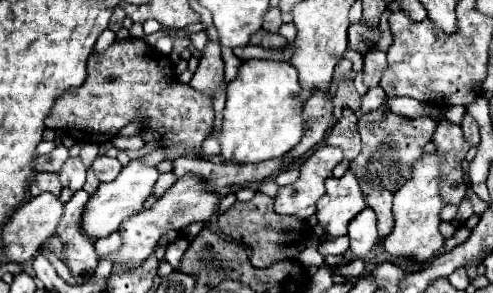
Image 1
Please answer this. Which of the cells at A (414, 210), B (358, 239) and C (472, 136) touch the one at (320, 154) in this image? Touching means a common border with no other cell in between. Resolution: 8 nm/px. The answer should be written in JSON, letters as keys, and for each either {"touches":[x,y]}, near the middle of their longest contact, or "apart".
{"A":"apart","B":"apart","C":"apart"}

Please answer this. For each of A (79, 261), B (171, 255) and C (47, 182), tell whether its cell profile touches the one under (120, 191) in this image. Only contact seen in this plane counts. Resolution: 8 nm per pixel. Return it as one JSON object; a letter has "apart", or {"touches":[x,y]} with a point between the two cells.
{"A":{"touches":[82,218]},"B":"apart","C":"apart"}

